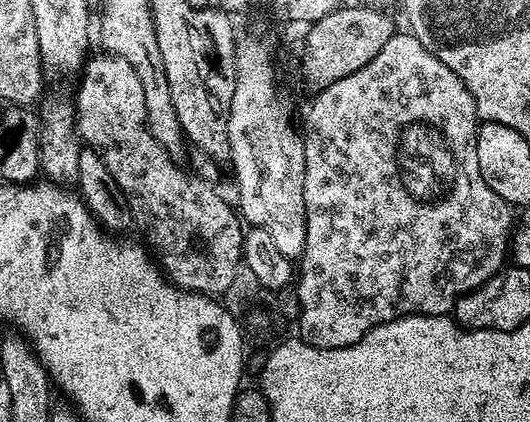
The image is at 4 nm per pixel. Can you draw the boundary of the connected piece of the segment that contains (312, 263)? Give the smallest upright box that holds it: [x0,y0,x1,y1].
[295,32,514,349]

